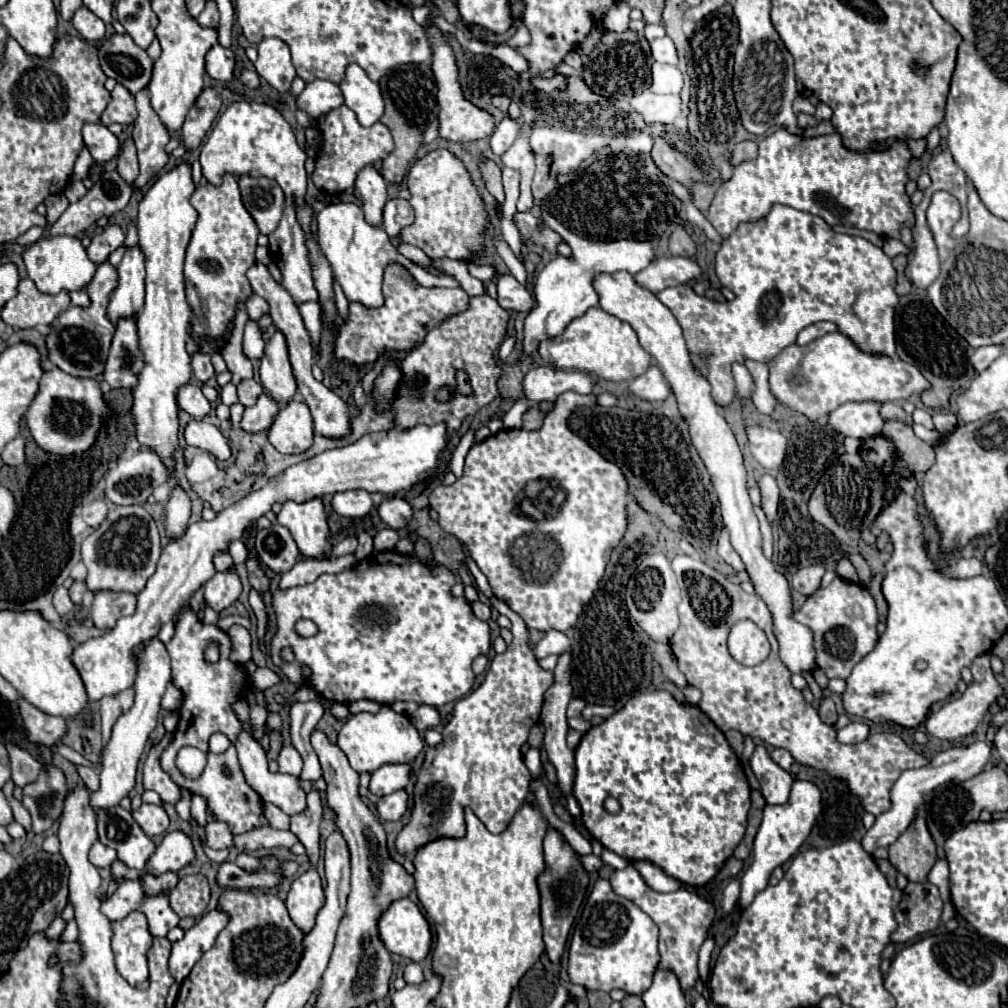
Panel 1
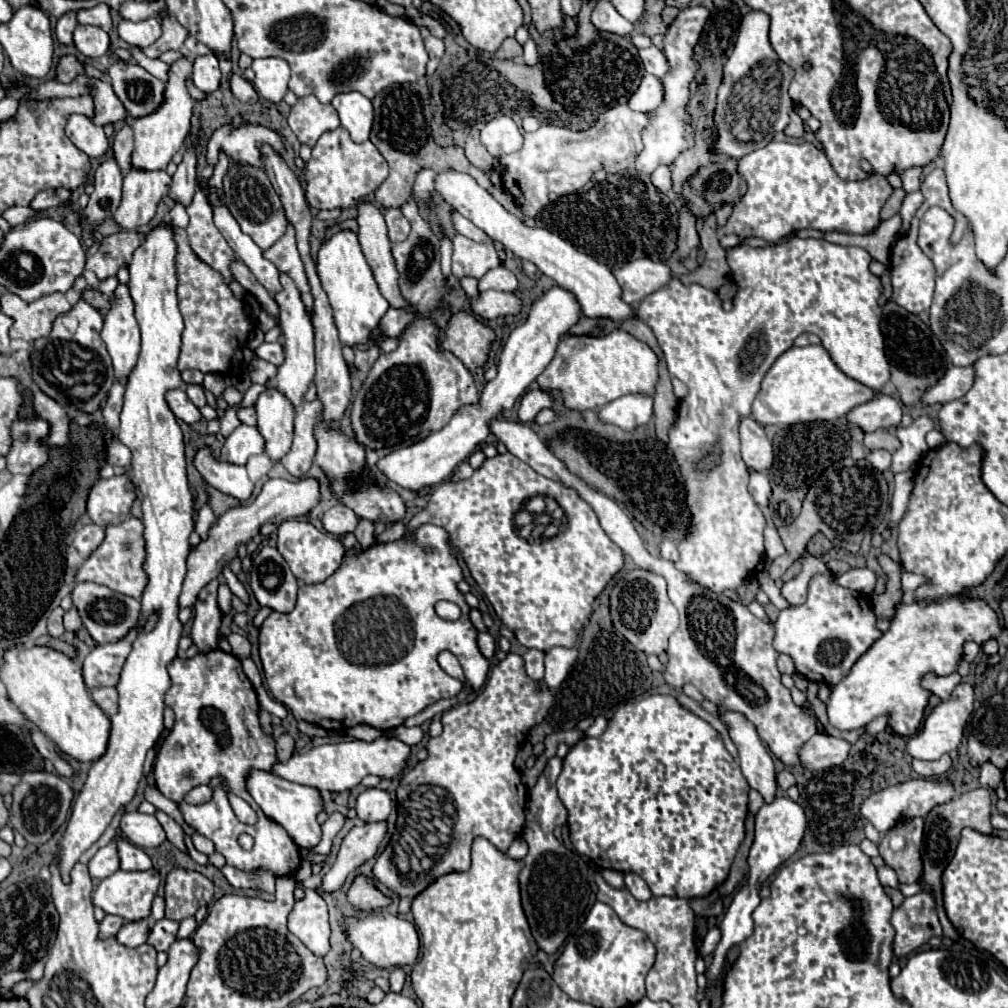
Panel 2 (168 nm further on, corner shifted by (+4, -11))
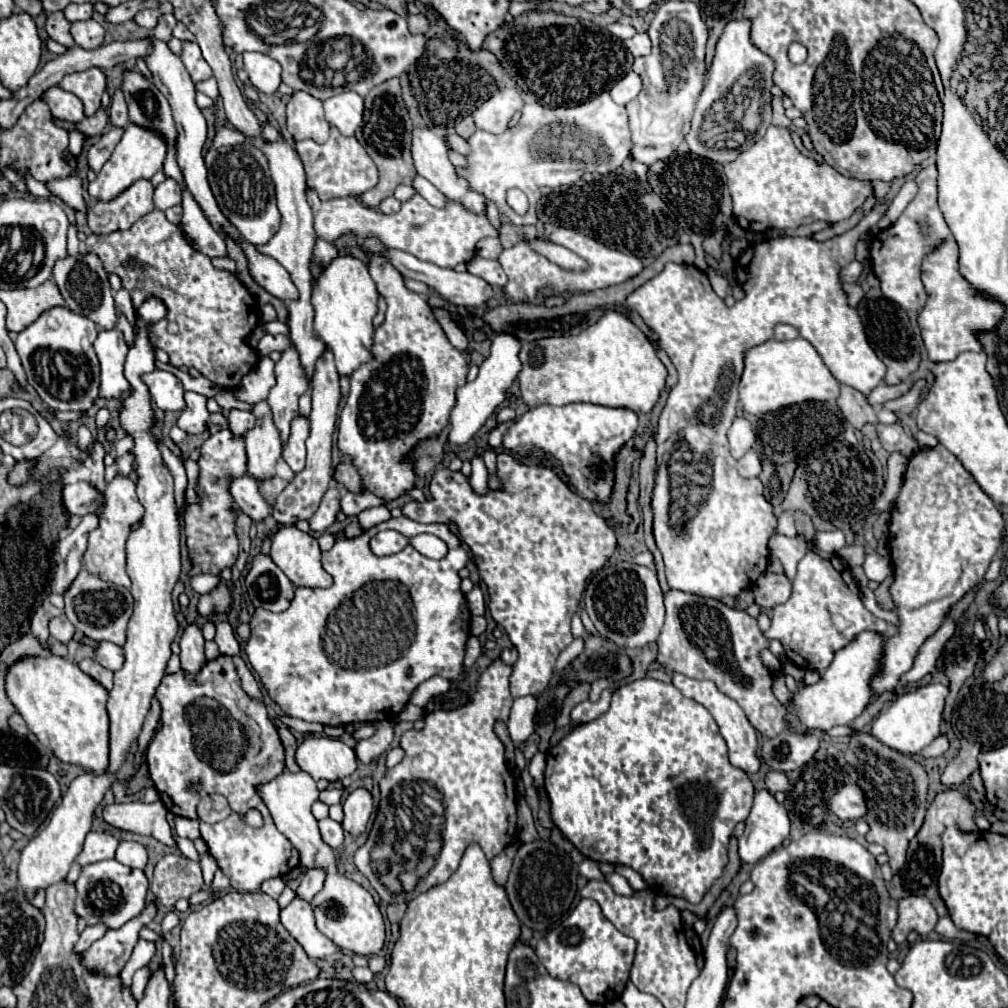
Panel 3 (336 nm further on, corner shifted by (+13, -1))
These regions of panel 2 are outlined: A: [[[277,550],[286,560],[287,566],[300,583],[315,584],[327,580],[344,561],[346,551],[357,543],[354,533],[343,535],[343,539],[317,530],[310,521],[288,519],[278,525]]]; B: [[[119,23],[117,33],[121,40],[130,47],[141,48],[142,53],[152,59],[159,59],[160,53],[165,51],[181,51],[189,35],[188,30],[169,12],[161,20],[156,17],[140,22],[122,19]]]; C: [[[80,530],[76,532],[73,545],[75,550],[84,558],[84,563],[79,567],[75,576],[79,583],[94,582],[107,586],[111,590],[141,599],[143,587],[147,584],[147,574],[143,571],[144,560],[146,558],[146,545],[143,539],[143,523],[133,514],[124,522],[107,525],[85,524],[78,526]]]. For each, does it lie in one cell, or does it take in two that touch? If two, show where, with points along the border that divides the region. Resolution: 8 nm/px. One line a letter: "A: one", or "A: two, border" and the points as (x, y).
A: one
B: two, border (160, 20), (161, 33), (155, 40), (141, 49)
C: two, border (105, 527), (104, 536), (100, 544), (84, 559)

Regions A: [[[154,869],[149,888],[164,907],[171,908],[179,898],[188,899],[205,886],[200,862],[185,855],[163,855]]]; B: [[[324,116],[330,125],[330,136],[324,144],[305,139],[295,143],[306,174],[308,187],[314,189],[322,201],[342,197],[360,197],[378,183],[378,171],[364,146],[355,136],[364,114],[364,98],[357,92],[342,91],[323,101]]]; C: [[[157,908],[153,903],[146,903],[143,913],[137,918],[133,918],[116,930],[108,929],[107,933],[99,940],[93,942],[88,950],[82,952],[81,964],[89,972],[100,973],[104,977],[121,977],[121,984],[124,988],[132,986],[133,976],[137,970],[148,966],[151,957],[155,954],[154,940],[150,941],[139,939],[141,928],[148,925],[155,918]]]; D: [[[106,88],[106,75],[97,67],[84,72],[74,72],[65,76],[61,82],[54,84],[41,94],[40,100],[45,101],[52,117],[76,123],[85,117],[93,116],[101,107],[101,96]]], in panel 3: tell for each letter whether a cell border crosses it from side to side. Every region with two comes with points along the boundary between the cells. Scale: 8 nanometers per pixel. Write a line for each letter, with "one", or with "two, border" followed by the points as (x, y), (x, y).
A: one
B: two, border (330, 127), (334, 126), (343, 135), (354, 136)
C: two, border (139, 939), (121, 970), (120, 976)
D: two, border (57, 85), (70, 91), (82, 103), (83, 113), (86, 116)

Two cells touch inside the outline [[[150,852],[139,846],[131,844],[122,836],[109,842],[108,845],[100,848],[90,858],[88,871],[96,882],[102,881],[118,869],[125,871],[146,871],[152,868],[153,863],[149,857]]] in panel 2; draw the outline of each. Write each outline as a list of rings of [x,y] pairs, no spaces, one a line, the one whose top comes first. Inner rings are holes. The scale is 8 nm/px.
[[[116,836],[114,841],[117,847],[120,869],[125,871],[146,871],[153,867],[148,850],[131,844],[122,836]]]
[[[115,841],[109,842],[108,845],[100,848],[98,852],[90,858],[87,864],[88,871],[92,879],[96,882],[102,881],[111,874],[120,869],[117,847]]]

